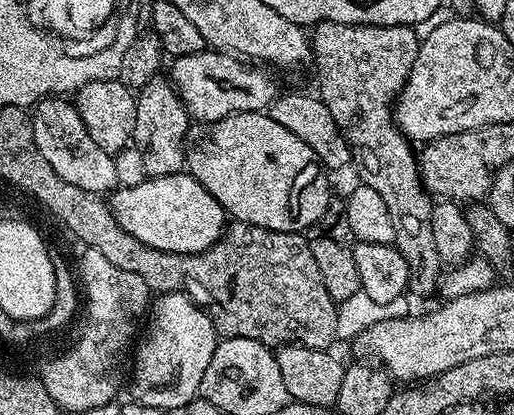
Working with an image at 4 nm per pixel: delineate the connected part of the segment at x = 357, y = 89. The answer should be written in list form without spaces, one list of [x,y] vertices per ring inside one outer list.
[[[321,21],[314,26],[310,39],[314,64],[319,64],[317,95],[325,103],[325,107],[329,107],[333,123],[337,123],[337,127],[345,135],[354,164],[363,168],[358,180],[373,187],[373,191],[377,191],[377,195],[385,199],[389,219],[393,219],[394,246],[401,251],[401,255],[405,255],[405,263],[409,263],[408,290],[419,297],[427,297],[436,292],[441,276],[437,243],[433,240],[433,197],[424,189],[423,180],[419,178],[416,150],[411,150],[414,149],[412,142],[399,130],[393,116],[393,102],[409,79],[413,59],[417,59],[421,37],[415,33],[418,32],[410,25],[346,25]]]

